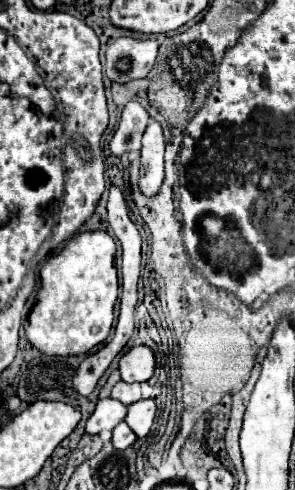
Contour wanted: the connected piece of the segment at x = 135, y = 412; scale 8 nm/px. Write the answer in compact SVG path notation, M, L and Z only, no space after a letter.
M138 400L136 404L128 406L128 414L126 414L126 422L128 426L134 430L134 434L138 438L144 438L154 422L154 414L156 414L156 404L154 400Z

